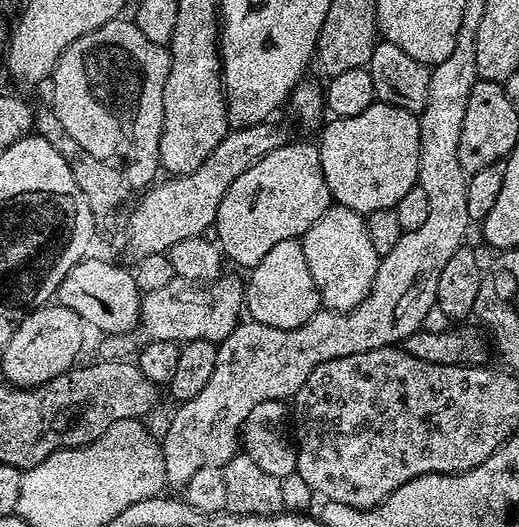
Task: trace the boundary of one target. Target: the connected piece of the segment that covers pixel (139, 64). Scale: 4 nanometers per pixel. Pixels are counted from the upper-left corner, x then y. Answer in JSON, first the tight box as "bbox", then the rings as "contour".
{"bbox":[49,19,171,187],"contour":[[[118,19],[103,23],[103,27],[95,27],[95,31],[87,31],[87,35],[83,35],[83,39],[75,39],[75,43],[71,43],[71,47],[67,47],[67,51],[63,51],[63,55],[59,55],[59,63],[53,68],[51,74],[53,86],[49,89],[49,97],[53,100],[51,108],[55,119],[59,119],[59,123],[63,123],[63,128],[70,133],[71,139],[77,140],[79,147],[91,151],[91,155],[95,155],[99,159],[116,163],[121,172],[124,173],[128,185],[131,187],[137,187],[137,185],[148,187],[158,180],[161,169],[159,139],[163,135],[163,87],[167,83],[167,71],[170,67],[171,59],[168,48],[159,43],[151,43],[151,39],[147,39],[147,35],[143,35],[143,31],[139,31],[139,27],[133,24],[132,20]]]}

